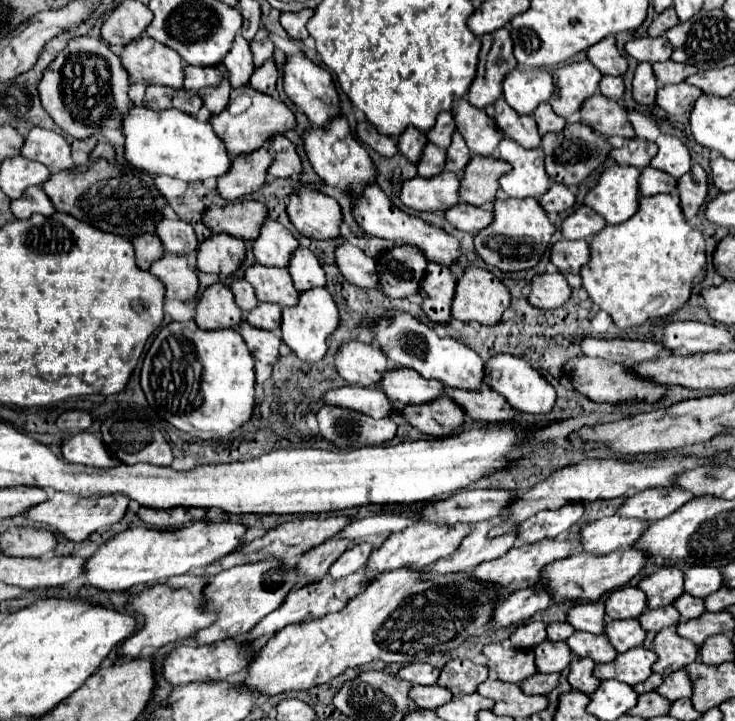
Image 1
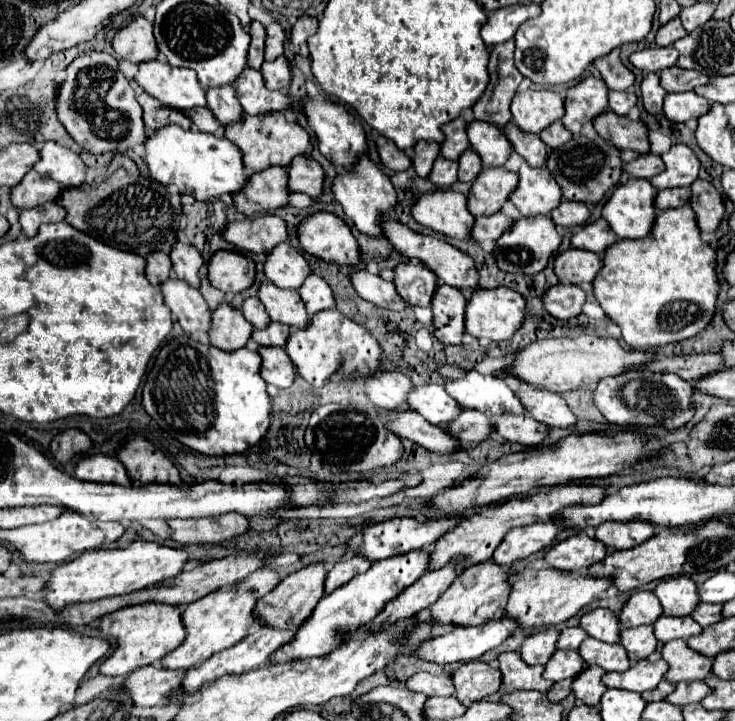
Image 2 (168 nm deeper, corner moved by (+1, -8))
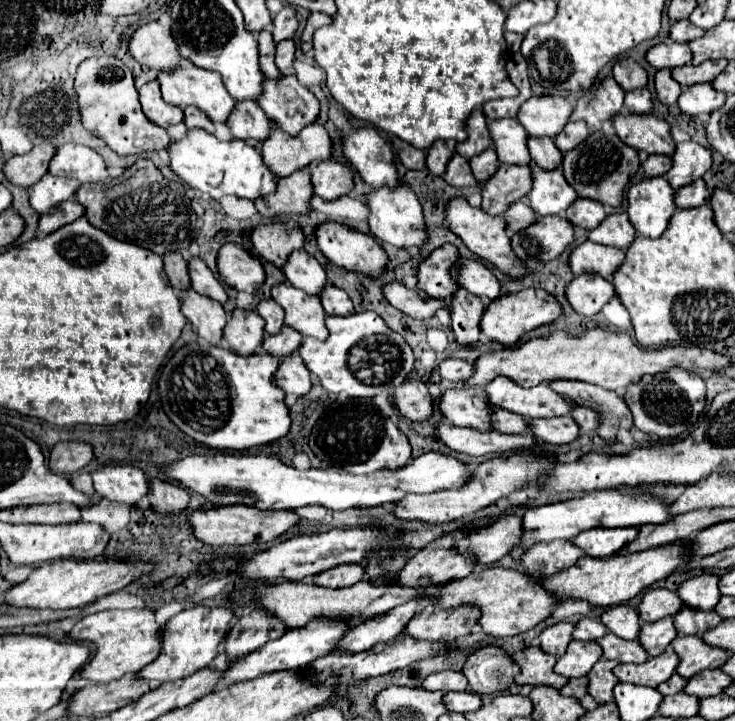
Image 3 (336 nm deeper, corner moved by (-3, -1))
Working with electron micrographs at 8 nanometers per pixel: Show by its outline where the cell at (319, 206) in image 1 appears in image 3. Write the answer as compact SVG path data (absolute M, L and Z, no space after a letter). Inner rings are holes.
M322 224L316 230L316 240L324 256L344 270L382 276L388 268L388 254L372 236L342 224Z

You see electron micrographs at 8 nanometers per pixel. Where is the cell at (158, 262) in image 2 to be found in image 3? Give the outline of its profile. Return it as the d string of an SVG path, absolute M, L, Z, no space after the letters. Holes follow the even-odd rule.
M166 254L164 258L164 270L168 274L168 280L176 292L184 292L190 288L190 274L188 274L188 262L180 254Z

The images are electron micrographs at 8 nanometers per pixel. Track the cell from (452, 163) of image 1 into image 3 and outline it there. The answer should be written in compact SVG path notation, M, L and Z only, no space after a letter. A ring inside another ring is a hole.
M488 148L486 152L474 156L470 160L470 166L472 166L472 172L474 176L484 184L490 176L494 176L494 172L498 170L498 156L494 152L494 148Z

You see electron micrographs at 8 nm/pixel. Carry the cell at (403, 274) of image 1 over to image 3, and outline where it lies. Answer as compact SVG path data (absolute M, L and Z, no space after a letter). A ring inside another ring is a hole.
M444 244L434 250L418 268L418 288L424 290L430 298L444 300L458 292L458 284L450 270L460 262L458 248L454 244Z

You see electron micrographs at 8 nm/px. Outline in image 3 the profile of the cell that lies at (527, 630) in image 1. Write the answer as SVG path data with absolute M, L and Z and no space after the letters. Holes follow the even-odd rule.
M558 622L554 626L548 626L540 634L540 648L548 654L562 656L566 652L568 644L572 642L572 630L574 630L574 624L570 624L570 622Z

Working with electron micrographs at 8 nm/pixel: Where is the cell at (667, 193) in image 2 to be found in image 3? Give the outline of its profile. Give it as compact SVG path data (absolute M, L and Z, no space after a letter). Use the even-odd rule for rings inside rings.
M696 180L694 184L688 184L680 190L676 190L676 206L678 208L696 208L706 202L710 202L710 190L706 188L704 180Z

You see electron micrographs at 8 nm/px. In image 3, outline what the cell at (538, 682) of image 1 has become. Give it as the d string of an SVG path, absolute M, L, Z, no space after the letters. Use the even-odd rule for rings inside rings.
M572 678L568 680L568 684L560 690L564 696L574 696L578 700L582 700L588 694L588 678Z

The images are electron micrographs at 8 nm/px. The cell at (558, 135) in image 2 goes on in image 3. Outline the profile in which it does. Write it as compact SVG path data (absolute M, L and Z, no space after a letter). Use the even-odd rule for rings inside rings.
M568 122L566 128L554 138L554 144L562 150L568 152L570 148L576 148L578 144L582 144L582 140L586 140L588 130L584 122Z

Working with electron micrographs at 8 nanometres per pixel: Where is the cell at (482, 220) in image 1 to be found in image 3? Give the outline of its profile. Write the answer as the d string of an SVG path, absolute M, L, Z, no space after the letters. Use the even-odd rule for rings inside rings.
M518 200L516 204L512 204L508 210L506 210L506 222L508 222L508 232L510 234L516 234L520 232L522 228L528 228L530 224L534 224L538 220L538 216L532 212L532 208L524 202L524 200Z

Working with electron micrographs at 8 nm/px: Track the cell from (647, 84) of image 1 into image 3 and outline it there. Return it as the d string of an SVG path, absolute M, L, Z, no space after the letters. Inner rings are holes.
M658 70L656 72L656 92L658 100L666 106L676 104L680 96L680 84L670 76L670 70Z

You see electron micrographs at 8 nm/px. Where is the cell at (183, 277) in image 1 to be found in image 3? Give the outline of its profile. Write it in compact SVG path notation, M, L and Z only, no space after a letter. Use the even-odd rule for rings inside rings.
M190 288L186 290L186 298L182 300L182 314L192 322L194 332L204 342L218 346L224 340L222 328L226 324L226 312L220 302L200 296Z

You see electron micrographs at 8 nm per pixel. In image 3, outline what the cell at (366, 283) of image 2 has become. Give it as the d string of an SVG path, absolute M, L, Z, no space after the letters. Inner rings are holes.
M400 282L386 284L384 296L394 308L398 308L400 312L404 312L404 314L408 314L410 318L416 318L416 320L430 320L438 310L446 308L444 300L430 298L422 290L418 290L418 292L410 290Z

